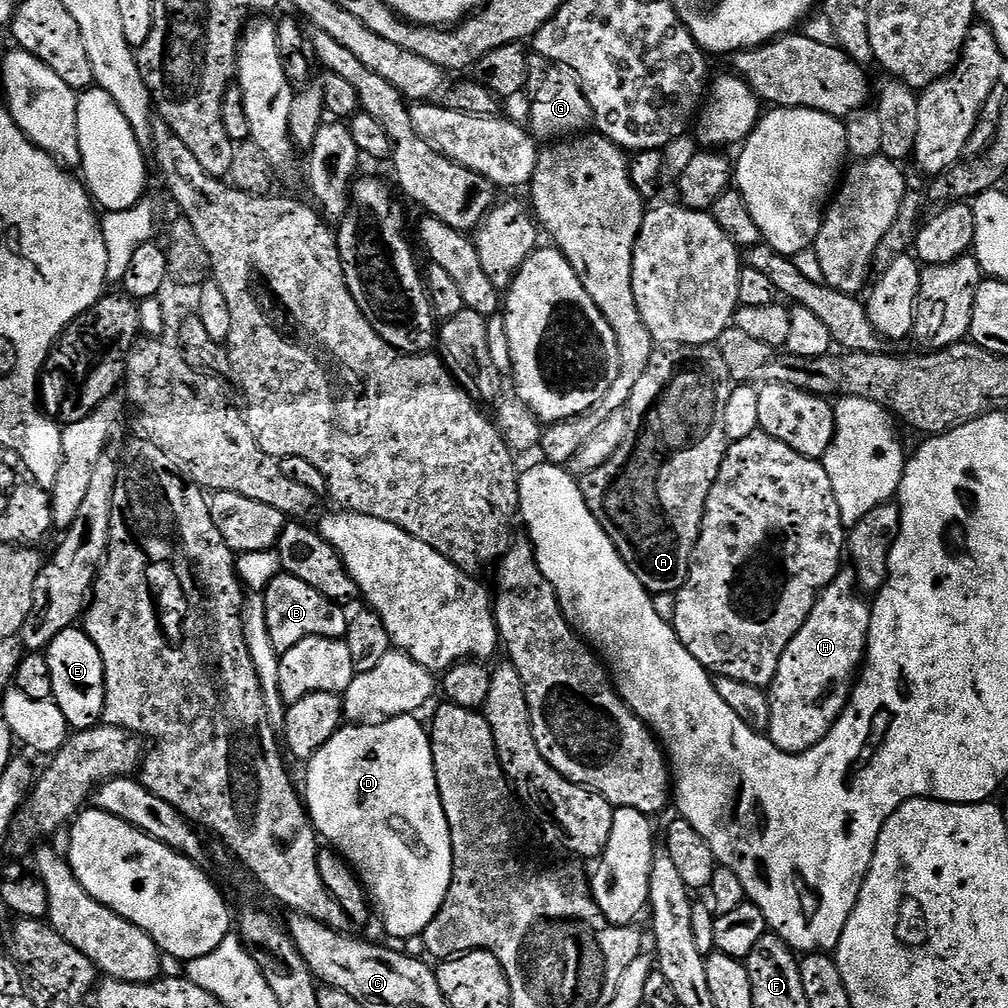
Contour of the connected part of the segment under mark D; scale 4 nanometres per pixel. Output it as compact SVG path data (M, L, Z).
M415 715L395 716L382 721L381 724L349 723L347 726L342 726L333 734L330 742L326 742L326 746L322 746L322 750L318 750L318 754L314 754L311 760L307 761L308 777L304 780L304 788L302 784L302 799L308 809L308 819L311 820L313 828L323 839L325 836L332 843L329 845L356 869L356 874L360 877L360 882L374 905L375 915L376 912L380 915L385 930L396 940L408 940L411 936L423 937L426 926L434 922L452 881L452 839L450 826L446 822L446 810L442 810L442 798L438 794L438 782L434 774L432 737L429 729L425 725L423 728L416 719Z

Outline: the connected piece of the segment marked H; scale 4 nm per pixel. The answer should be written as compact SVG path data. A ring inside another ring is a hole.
M841 571L840 575L834 578L834 582L830 582L820 591L820 599L810 610L802 630L798 630L790 646L786 646L778 662L778 670L767 689L770 722L766 735L772 744L781 748L785 754L805 752L813 748L819 740L826 738L836 719L844 713L844 707L848 705L858 679L858 669L866 660L871 617L869 601L862 595L856 583L855 571Z

